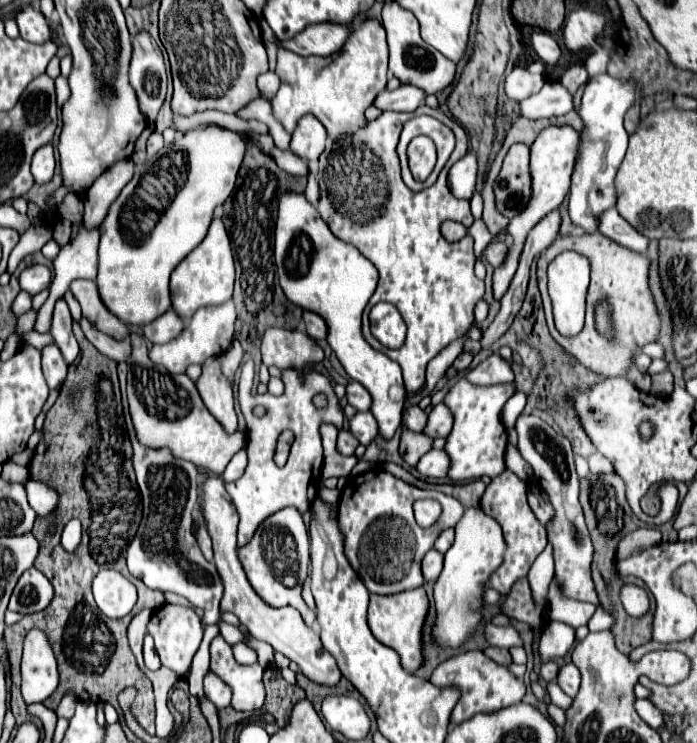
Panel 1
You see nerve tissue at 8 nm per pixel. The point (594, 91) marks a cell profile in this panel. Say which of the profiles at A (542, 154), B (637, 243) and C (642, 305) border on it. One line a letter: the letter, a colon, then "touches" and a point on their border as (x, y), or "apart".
A: touches (573, 164)
B: touches (600, 214)
C: touches (589, 232)

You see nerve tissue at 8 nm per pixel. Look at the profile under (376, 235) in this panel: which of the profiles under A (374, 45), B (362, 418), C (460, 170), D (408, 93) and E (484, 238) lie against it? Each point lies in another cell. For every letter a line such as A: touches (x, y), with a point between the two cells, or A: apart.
A: touches (349, 132)
B: apart
C: touches (447, 183)
D: touches (403, 111)
E: touches (473, 247)

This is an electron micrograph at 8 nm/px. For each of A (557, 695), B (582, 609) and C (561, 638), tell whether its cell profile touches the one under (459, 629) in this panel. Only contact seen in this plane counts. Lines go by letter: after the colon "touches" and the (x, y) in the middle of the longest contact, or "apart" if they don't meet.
A: apart
B: apart
C: apart

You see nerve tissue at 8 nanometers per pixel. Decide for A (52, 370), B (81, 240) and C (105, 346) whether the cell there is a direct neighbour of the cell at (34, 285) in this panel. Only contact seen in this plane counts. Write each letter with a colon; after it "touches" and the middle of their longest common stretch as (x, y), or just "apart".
A: apart
B: touches (50, 281)
C: apart

